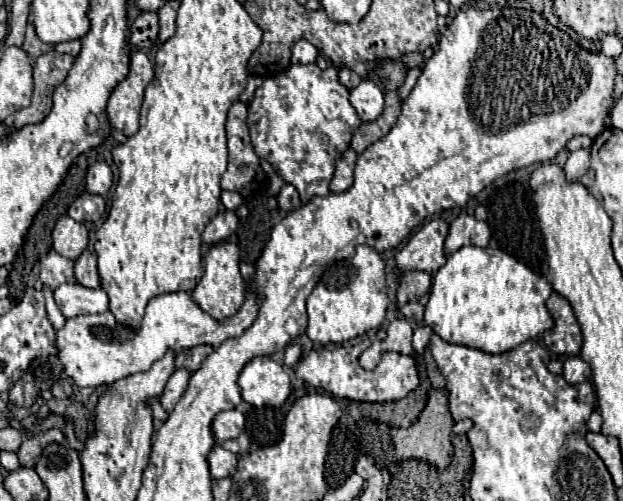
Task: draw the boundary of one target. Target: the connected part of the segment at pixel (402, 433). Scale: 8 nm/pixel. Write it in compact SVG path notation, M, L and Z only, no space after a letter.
M430 390L428 392L428 404L422 410L420 418L416 424L412 424L410 428L390 428L386 424L378 424L372 420L366 420L360 424L360 442L366 450L368 456L374 458L374 462L378 466L386 466L388 460L422 460L428 464L434 464L436 468L446 468L452 460L454 454L454 446L450 440L452 434L452 414L448 410L448 390Z

